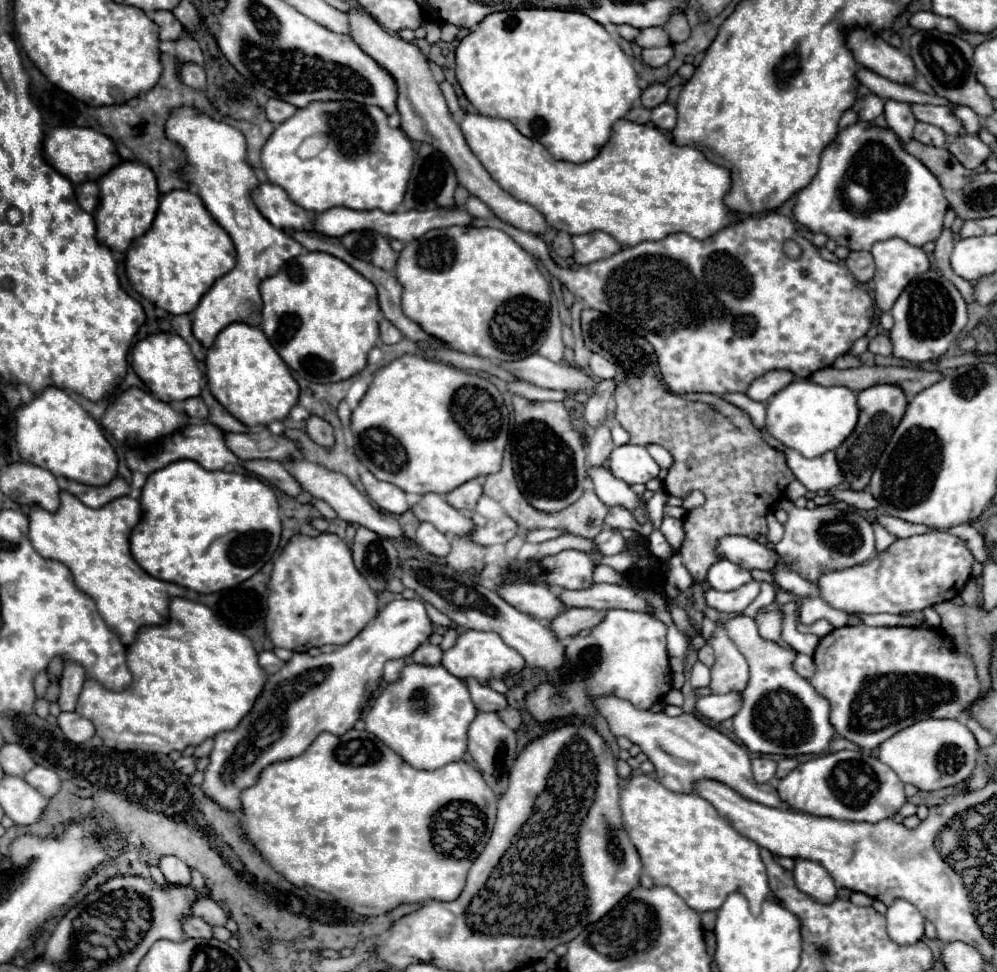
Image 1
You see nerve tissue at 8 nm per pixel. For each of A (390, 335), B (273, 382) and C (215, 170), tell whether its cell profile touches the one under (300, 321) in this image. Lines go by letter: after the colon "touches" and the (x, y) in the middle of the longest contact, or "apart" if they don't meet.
A: touches (379, 331)
B: touches (275, 349)
C: touches (270, 277)

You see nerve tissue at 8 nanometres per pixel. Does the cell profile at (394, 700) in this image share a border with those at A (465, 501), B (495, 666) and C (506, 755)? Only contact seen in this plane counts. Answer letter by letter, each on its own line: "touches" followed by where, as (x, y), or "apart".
A: apart
B: touches (451, 672)
C: touches (468, 728)

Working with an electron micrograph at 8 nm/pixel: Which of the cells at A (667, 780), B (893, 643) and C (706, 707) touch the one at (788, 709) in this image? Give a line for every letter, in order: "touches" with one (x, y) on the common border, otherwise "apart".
A: touches (743, 745)
B: touches (828, 703)
C: touches (740, 706)

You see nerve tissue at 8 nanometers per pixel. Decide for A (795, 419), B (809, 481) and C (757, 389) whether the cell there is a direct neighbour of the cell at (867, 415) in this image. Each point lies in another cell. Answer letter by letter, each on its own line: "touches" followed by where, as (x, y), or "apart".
A: touches (856, 424)
B: touches (840, 465)
C: apart

